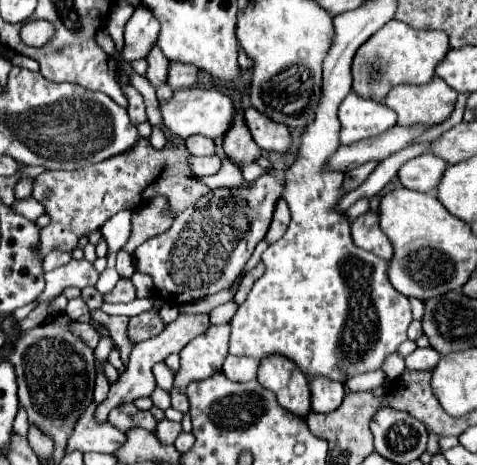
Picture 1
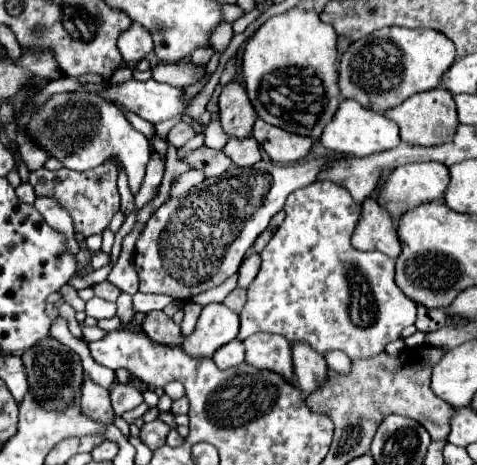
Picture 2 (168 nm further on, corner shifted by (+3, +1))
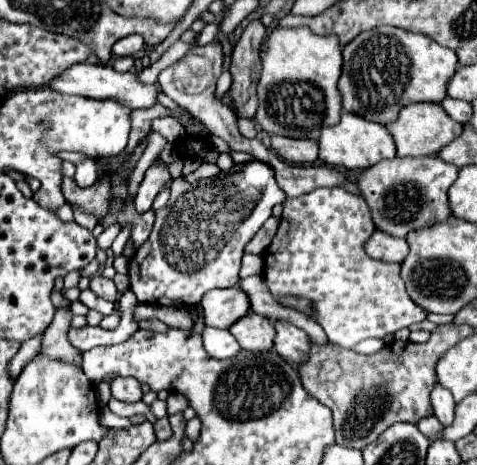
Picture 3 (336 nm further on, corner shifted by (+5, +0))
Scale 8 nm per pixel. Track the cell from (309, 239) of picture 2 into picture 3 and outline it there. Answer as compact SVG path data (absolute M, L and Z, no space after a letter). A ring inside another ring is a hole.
M319 187L303 197L287 199L283 207L285 209L277 235L265 251L267 287L275 297L297 295L311 299L315 319L325 329L331 343L353 349L363 339L383 339L387 333L395 333L427 317L427 311L413 303L413 299L407 295L405 283L399 275L401 265L377 261L365 253L363 245L373 235L375 225L371 221L369 207L361 195L353 195L343 187Z

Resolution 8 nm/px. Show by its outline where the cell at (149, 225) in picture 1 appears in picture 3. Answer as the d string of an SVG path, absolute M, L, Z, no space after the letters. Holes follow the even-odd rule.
M201 163L201 165L199 165L199 169L197 169L197 171L193 171L191 175L187 175L185 179L187 179L189 183L193 183L193 181L199 181L199 179L209 179L209 177L215 177L219 171L221 171L221 169L219 169L217 165Z

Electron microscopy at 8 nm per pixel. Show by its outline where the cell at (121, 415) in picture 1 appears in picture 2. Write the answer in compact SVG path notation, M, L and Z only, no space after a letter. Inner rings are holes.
M115 384L111 388L111 404L113 404L113 410L117 416L137 408L139 404L143 402L143 396L139 390L131 388L131 386L125 386L125 384Z

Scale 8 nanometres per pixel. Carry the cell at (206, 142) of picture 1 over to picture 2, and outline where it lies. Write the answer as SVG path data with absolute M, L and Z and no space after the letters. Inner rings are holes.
M179 122L177 126L173 126L173 128L169 130L169 134L167 134L169 142L171 142L175 148L181 148L181 146L187 144L193 136L195 136L195 130L193 130L189 124L185 124L185 122Z

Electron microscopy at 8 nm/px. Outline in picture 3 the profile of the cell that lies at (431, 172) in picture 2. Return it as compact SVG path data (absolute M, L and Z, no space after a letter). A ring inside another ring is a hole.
M395 157L393 161L381 161L375 167L365 169L357 177L357 187L371 209L375 227L393 237L407 237L411 231L451 217L447 191L457 179L457 173L455 165L445 163L439 157L419 157L417 161Z

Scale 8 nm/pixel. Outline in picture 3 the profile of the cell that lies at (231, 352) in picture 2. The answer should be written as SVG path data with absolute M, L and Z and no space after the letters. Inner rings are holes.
M205 327L203 329L203 345L211 357L225 359L233 357L241 347L237 339L227 331L227 329L217 329L217 327Z

